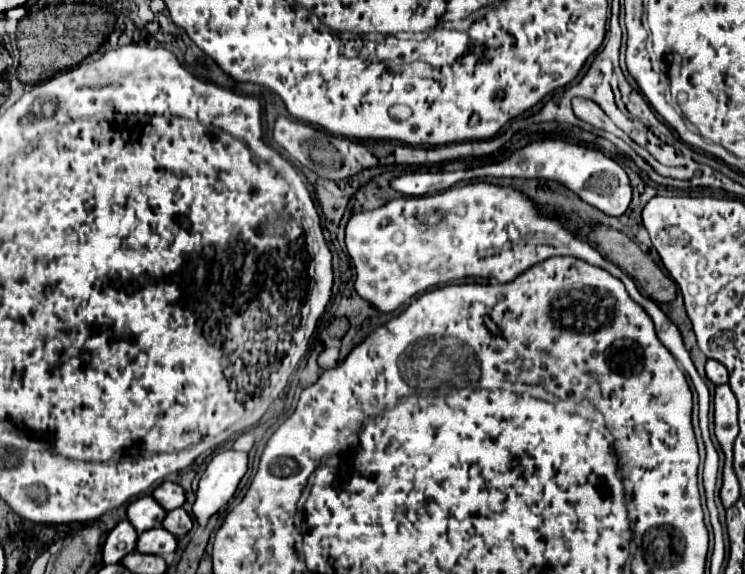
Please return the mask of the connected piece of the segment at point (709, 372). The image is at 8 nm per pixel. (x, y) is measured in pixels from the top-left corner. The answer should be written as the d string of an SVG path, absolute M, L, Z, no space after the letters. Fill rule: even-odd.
M708 360L708 362L706 362L706 376L708 376L716 386L728 382L728 372L726 372L724 364L720 364L720 362L716 362L716 360Z

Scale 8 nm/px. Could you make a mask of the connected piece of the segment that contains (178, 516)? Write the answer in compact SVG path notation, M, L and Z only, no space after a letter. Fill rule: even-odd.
M176 508L176 510L170 510L170 512L166 514L162 526L164 526L170 534L174 534L176 538L180 538L180 536L184 536L184 534L190 532L190 528L192 528L192 518L186 514L184 508Z

